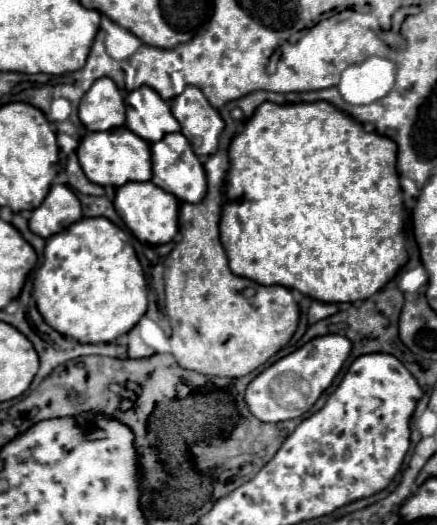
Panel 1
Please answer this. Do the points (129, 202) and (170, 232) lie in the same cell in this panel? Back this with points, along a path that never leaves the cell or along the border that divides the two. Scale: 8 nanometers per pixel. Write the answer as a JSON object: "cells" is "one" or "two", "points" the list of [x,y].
{"cells":"one","points":[[144,220],[153,226]]}

